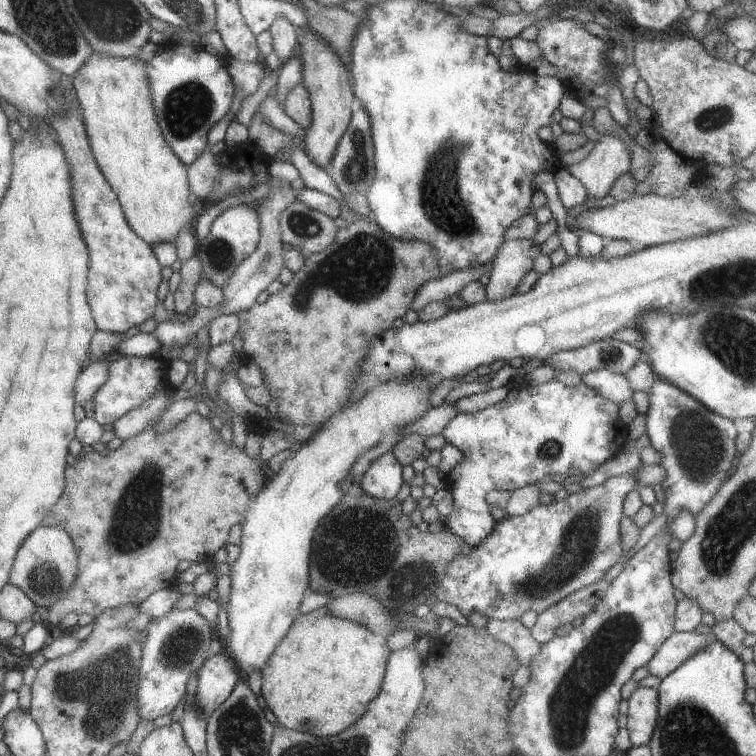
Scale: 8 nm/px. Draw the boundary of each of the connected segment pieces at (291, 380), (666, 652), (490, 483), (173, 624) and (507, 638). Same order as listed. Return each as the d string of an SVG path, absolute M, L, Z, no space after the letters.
M356 217L356 219L336 230L333 242L321 252L310 254L306 257L301 268L293 273L293 277L283 285L276 294L263 295L259 302L253 303L247 310L238 313L238 323L241 345L241 358L247 362L253 362L261 371L262 383L267 386L270 398L275 400L277 414L280 421L293 425L317 425L331 419L338 410L348 402L348 396L352 386L360 374L360 365L368 352L368 342L373 337L383 333L391 327L395 318L401 318L410 308L417 289L424 282L432 281L443 276L434 259L434 250L430 244L423 241L404 241L385 234L371 219Z
M673 631L657 647L655 654L644 664L651 676L662 679L675 670L684 660L692 657L716 638L712 632L697 633L694 631Z
M553 379L552 381L539 383L533 386L523 386L523 388L514 389L509 386L505 398L502 398L499 402L486 406L481 410L476 410L472 413L457 413L449 422L447 422L447 424L443 427L443 430L440 432L440 435L445 437L446 444L455 446L455 448L461 452L461 460L459 460L459 463L455 464L455 466L453 466L453 468L444 475L446 488L452 496L451 512L448 516L442 518L444 528L449 529L470 548L477 546L488 534L493 532L493 527L496 524L491 515L488 514L489 507L484 501L485 494L487 494L490 490L507 490L507 492L511 492L512 490L521 488L526 484L536 483L543 477L548 477L549 474L573 475L570 478L576 481L584 478L586 476L585 472L589 472L589 474L594 472L592 471L593 469L597 468L599 464L603 463L608 458L615 456L622 450L627 442L627 430L625 425L620 422L617 417L618 407L619 404L615 401L607 400L604 396L596 393L591 387L585 386L581 381L573 387L569 387L560 383L556 379Z
M170 609L159 617L151 617L144 626L145 640L140 645L138 660L138 684L135 693L136 711L140 720L155 720L158 716L169 714L177 705L183 704L186 682L191 672L196 674L205 660L205 653L212 639L208 622L194 609Z
M487 619L484 628L497 640L508 644L523 666L528 666L538 651L540 643L533 640L529 629L518 619Z

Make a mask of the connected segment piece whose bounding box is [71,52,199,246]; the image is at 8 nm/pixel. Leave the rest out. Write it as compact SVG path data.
M91 52L72 74L71 85L97 168L115 193L129 228L151 246L173 240L187 224L193 230L199 208L195 201L187 198L186 166L173 154L159 130L144 66L145 62L135 56L119 58Z

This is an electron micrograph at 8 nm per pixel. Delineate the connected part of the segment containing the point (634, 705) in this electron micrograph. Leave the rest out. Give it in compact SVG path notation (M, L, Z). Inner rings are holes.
M637 687L627 698L626 731L632 747L645 745L651 738L658 717L656 690Z

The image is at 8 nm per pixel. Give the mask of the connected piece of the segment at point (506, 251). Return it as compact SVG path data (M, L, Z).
M532 239L504 240L498 246L484 286L485 300L500 301L516 293L517 283L529 272L533 258L540 252Z

